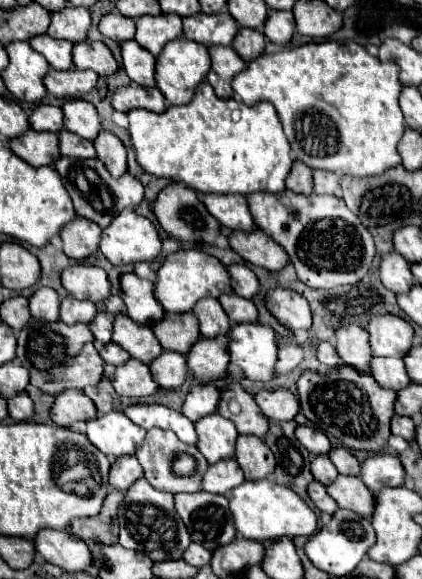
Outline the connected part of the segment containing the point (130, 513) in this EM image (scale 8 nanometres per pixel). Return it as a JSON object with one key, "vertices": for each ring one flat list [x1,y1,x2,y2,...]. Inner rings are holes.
{"vertices":[[146,479,134,481,132,489,124,493,124,501,118,509,118,525,120,525,120,545,126,549,140,551,152,561,166,559,182,559,184,549,190,545,190,535,174,509,174,497,166,491,156,491]]}

